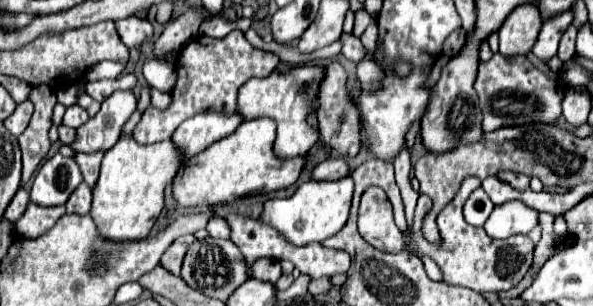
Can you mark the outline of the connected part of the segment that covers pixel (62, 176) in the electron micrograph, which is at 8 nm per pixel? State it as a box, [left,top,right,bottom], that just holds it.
[31,154,83,206]

